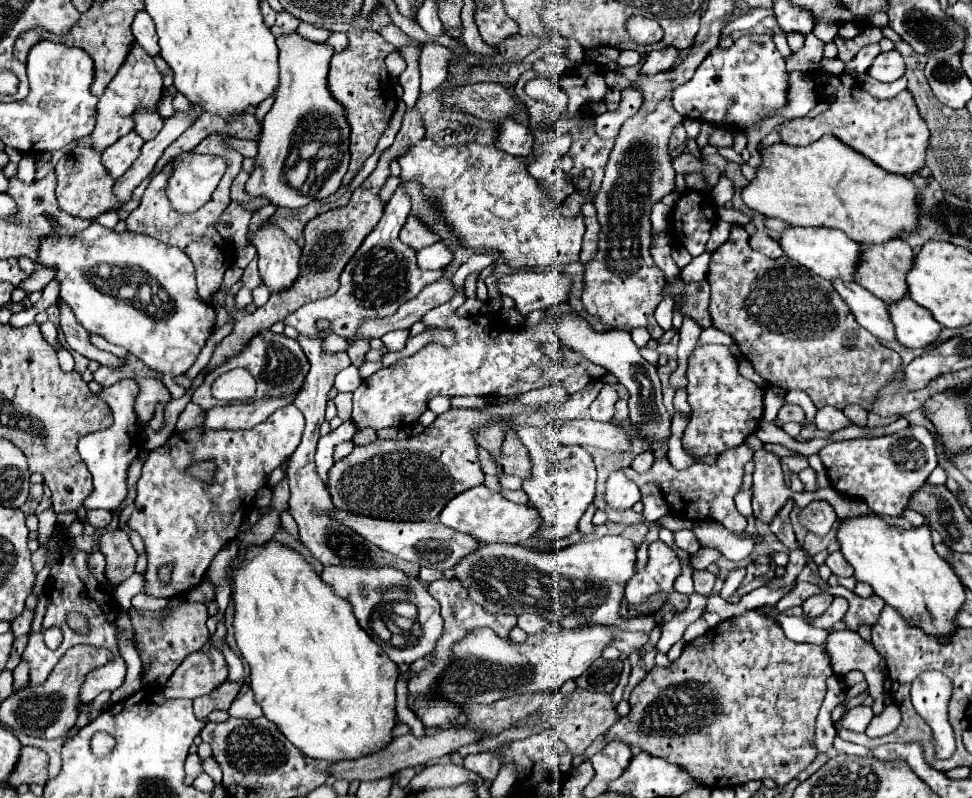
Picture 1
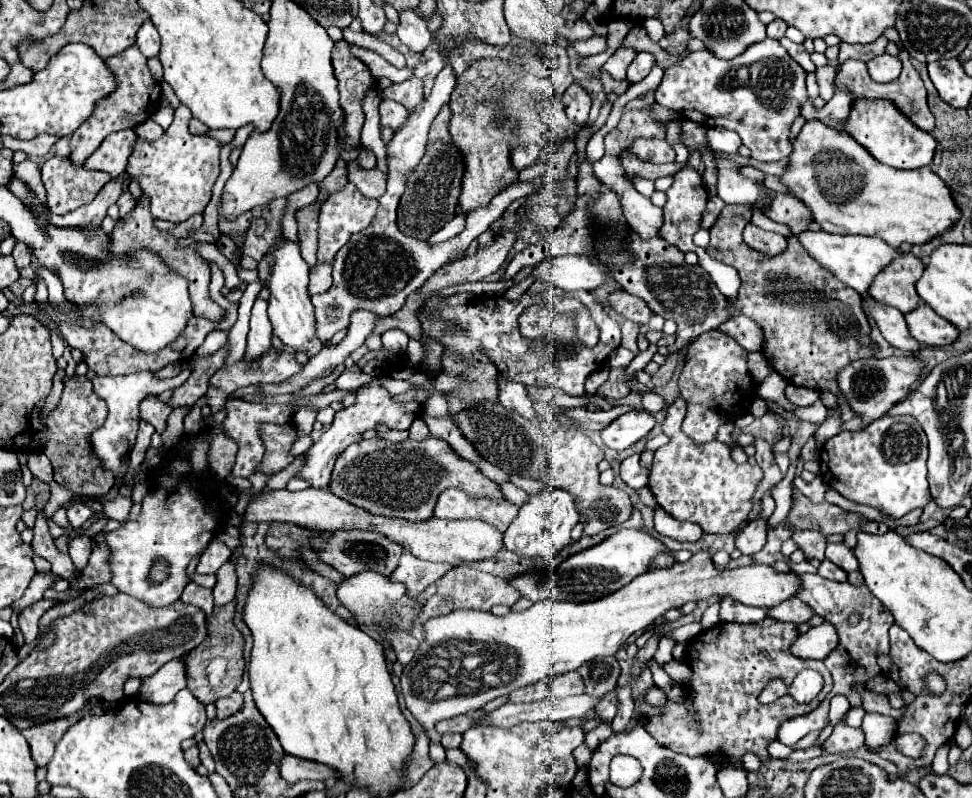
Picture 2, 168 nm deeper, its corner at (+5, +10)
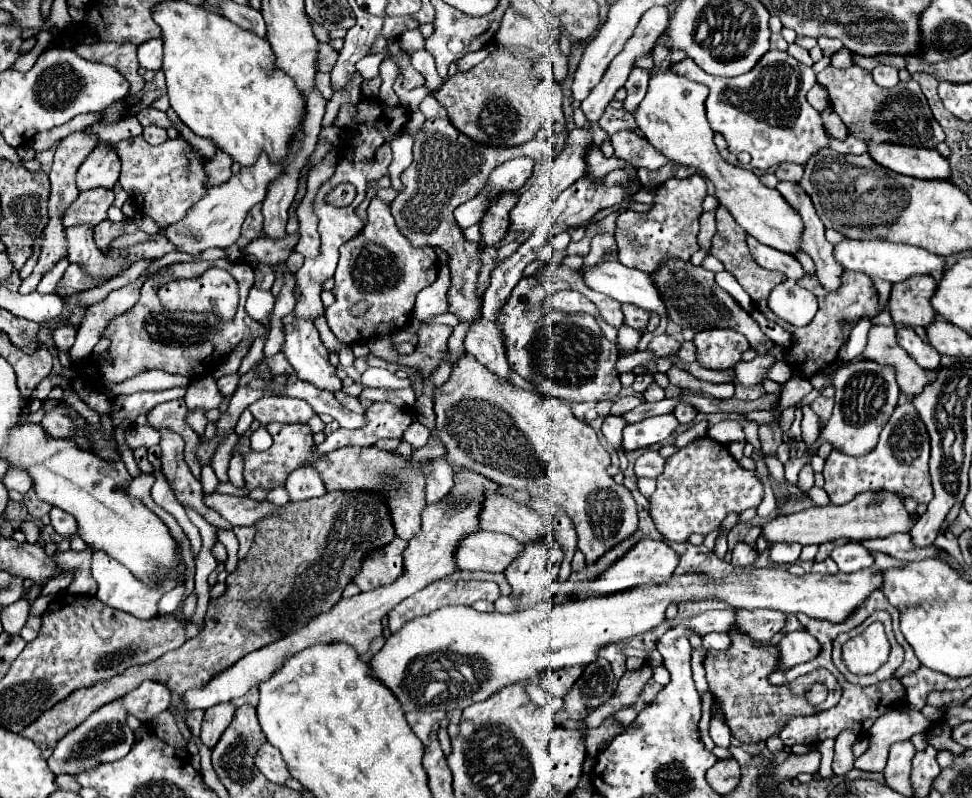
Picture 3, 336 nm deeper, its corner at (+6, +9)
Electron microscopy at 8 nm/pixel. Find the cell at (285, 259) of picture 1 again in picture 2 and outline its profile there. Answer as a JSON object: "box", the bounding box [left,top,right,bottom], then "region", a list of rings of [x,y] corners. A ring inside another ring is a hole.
{"box":[268,242,322,358],"region":[[[284,242],[274,254],[274,270],[268,280],[270,300],[268,300],[268,316],[274,326],[274,336],[282,340],[282,344],[294,352],[304,352],[308,358],[316,356],[322,350],[320,338],[316,338],[316,318],[314,318],[314,306],[310,302],[308,294],[308,266],[304,258],[300,256],[300,248],[294,242]]]}

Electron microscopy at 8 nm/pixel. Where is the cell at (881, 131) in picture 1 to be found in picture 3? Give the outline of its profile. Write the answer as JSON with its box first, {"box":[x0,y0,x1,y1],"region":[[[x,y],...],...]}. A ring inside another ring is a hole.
{"box":[867,141,949,179],"region":[[[867,141],[869,155],[883,167],[919,179],[949,179],[949,161],[937,149]]]}

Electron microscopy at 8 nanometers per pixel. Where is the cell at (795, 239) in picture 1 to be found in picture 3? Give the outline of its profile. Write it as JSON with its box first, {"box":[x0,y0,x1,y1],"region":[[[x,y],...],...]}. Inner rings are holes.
{"box":[833,239,943,283],"region":[[[843,239],[841,243],[835,245],[833,249],[833,257],[835,261],[843,267],[843,269],[851,269],[851,271],[859,271],[865,273],[867,277],[881,277],[889,283],[901,279],[907,279],[911,275],[919,275],[919,273],[933,273],[939,271],[943,273],[943,257],[933,255],[929,251],[923,251],[921,247],[913,247],[913,245],[905,245],[905,243],[887,243],[887,241],[875,241],[875,239]]]}

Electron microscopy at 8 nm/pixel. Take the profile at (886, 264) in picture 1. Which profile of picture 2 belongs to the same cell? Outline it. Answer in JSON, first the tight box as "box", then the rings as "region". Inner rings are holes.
{"box":[868,252,922,314],"region":[[[904,252],[874,278],[868,294],[876,302],[884,302],[892,308],[898,308],[902,314],[908,314],[920,304],[916,282],[920,280],[922,272],[922,260],[918,260],[912,252]]]}

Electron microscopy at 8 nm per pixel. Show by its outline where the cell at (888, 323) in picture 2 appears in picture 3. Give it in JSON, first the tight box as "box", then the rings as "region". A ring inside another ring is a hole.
{"box":[897,327,941,369],"region":[[[901,327],[897,331],[897,343],[899,343],[899,347],[903,347],[911,355],[911,359],[919,367],[923,367],[923,369],[939,369],[941,355],[929,343],[925,343],[915,333],[913,327]]]}

